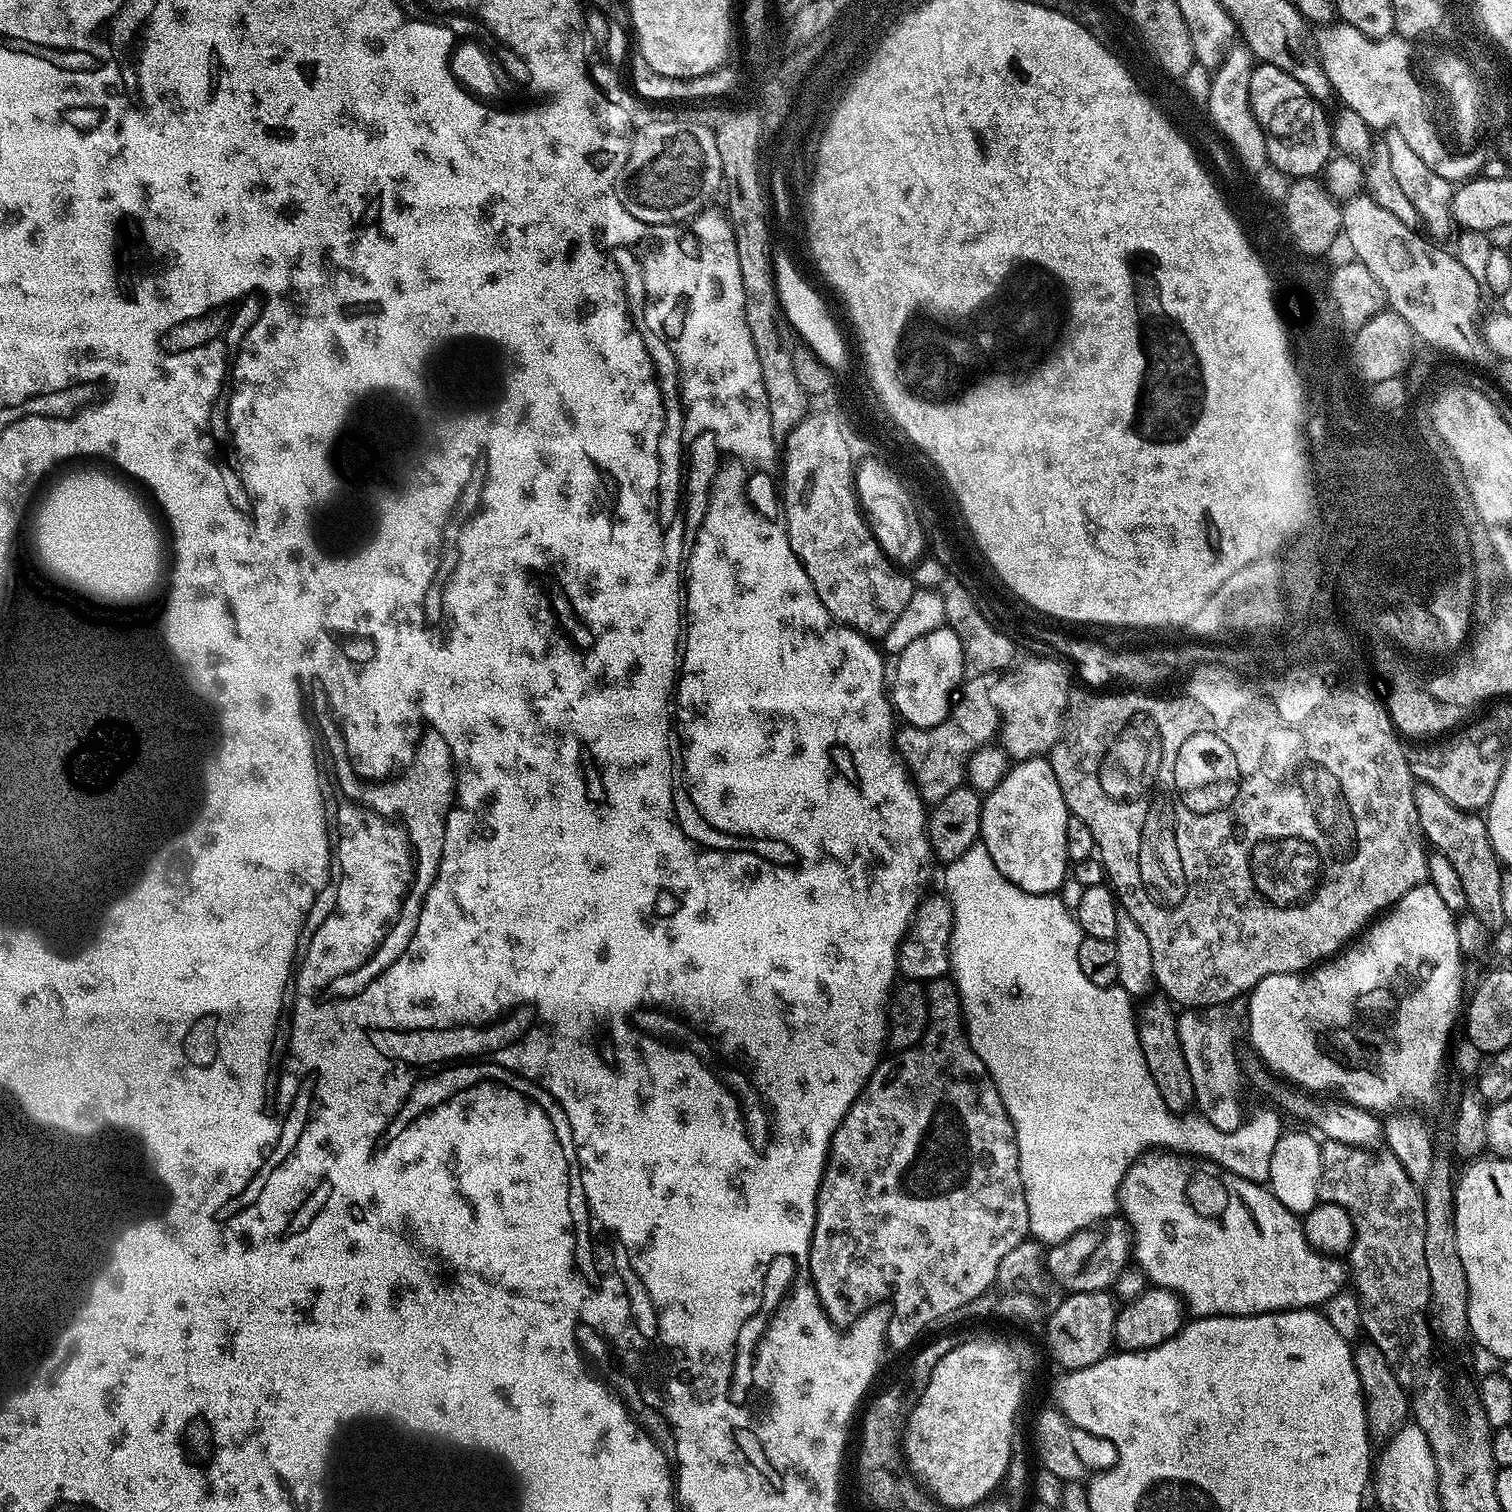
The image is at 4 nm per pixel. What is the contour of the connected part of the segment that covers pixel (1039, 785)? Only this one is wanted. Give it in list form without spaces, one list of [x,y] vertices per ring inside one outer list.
[[[1032,756],[1028,760],[1013,763],[1007,774],[994,790],[983,797],[982,818],[980,819],[980,840],[986,846],[994,866],[1007,880],[1014,882],[1030,894],[1059,893],[1064,884],[1064,875],[1069,875],[1070,861],[1066,850],[1066,822],[1070,815],[1066,798],[1062,798],[1062,786],[1054,778],[1051,759]]]

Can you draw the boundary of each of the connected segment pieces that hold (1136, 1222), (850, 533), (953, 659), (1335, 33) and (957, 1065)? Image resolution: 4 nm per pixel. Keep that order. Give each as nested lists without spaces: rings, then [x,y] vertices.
[[[1164,1152],[1142,1156],[1135,1164],[1132,1164],[1120,1183],[1120,1203],[1118,1206],[1122,1211],[1123,1219],[1127,1220],[1129,1228],[1132,1229],[1135,1263],[1155,1287],[1168,1288],[1171,1292],[1183,1297],[1187,1309],[1196,1318],[1202,1316],[1260,1316],[1264,1312],[1287,1312],[1297,1308],[1315,1309],[1317,1306],[1327,1304],[1330,1298],[1345,1291],[1350,1280],[1350,1272],[1345,1261],[1325,1256],[1324,1253],[1317,1252],[1316,1249],[1312,1248],[1304,1233],[1301,1217],[1295,1212],[1288,1212],[1286,1206],[1282,1206],[1282,1202],[1278,1202],[1278,1198],[1271,1195],[1267,1187],[1261,1186],[1254,1180],[1244,1180],[1232,1172],[1217,1170],[1204,1162],[1195,1162],[1193,1159],[1181,1155]]]
[[[832,412],[816,413],[810,418],[803,416],[797,424],[787,429],[785,436],[788,437],[782,440],[783,481],[786,488],[783,516],[785,526],[791,529],[792,544],[796,544],[796,552],[804,556],[804,564],[808,564],[812,580],[816,580],[816,588],[820,588],[824,604],[828,604],[828,608],[832,608],[840,620],[852,620],[856,628],[864,628],[864,636],[883,638],[884,628],[894,624],[898,614],[906,610],[906,602],[910,602],[908,580],[900,580],[900,576],[888,568],[888,556],[872,535],[864,516],[856,513],[851,480],[848,480],[848,448],[845,447],[844,436],[840,434],[842,430],[839,418]]]
[[[947,626],[930,630],[930,634],[922,634],[922,638],[910,642],[910,646],[898,653],[895,660],[896,681],[892,684],[892,702],[897,714],[904,719],[905,725],[914,728],[938,726],[938,722],[947,718],[966,676],[958,634]]]
[[[1333,22],[1321,32],[1324,33],[1321,36],[1319,33],[1315,37],[1314,43],[1318,49],[1322,66],[1326,70],[1326,78],[1330,78],[1330,86],[1335,99],[1337,101],[1340,99],[1344,108],[1354,110],[1354,114],[1359,114],[1362,122],[1366,122],[1373,130],[1397,128],[1402,134],[1402,138],[1406,138],[1406,143],[1422,157],[1422,162],[1426,162],[1426,166],[1430,166],[1430,170],[1436,171],[1441,178],[1453,182],[1463,182],[1481,175],[1484,165],[1480,162],[1480,156],[1448,156],[1448,152],[1444,152],[1444,148],[1440,148],[1440,144],[1436,144],[1436,136],[1433,136],[1428,121],[1424,120],[1420,92],[1417,91],[1416,84],[1412,82],[1412,77],[1408,73],[1412,46],[1408,40],[1399,34],[1393,34],[1381,40],[1371,40],[1366,38],[1366,34],[1362,34],[1362,30],[1354,30],[1354,26],[1343,22]]]
[[[948,976],[927,981],[928,1027],[924,1036],[914,1046],[899,1049],[896,1056],[881,1059],[874,1074],[864,1083],[860,1096],[852,1103],[846,1118],[840,1123],[832,1149],[828,1153],[828,1165],[824,1168],[824,1180],[816,1199],[816,1221],[810,1246],[810,1274],[812,1285],[824,1312],[837,1326],[847,1326],[856,1321],[868,1308],[890,1302],[892,1326],[886,1337],[887,1343],[896,1348],[908,1348],[920,1336],[927,1324],[943,1321],[946,1314],[966,1306],[974,1298],[985,1295],[991,1284],[997,1283],[998,1266],[1014,1246],[1029,1239],[1028,1223],[1030,1214],[1026,1210],[1026,1194],[1022,1186],[1022,1174],[1018,1162],[1018,1142],[1014,1122],[990,1078],[982,1058],[974,1054],[968,1041],[968,1030],[964,1026],[964,1007],[956,992],[956,981]]]

